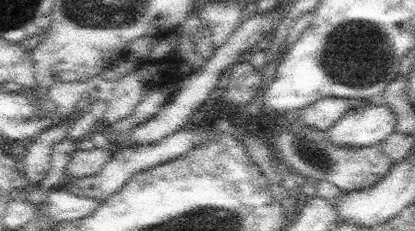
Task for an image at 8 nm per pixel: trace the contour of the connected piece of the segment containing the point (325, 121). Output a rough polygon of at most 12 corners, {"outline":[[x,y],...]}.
{"outline":[[327,96],[301,108],[304,126],[329,131],[349,98]]}

